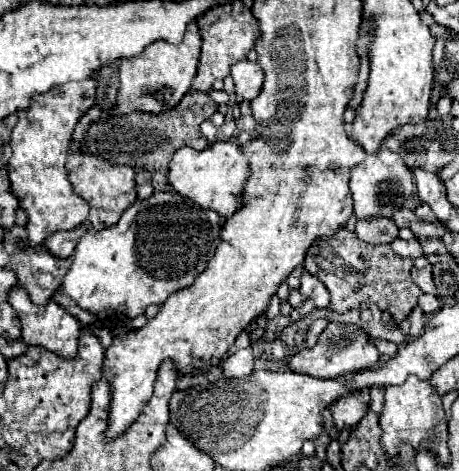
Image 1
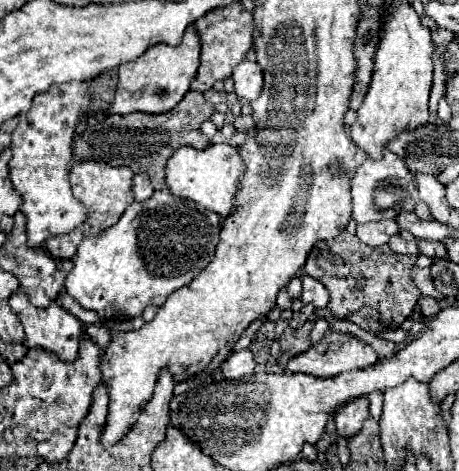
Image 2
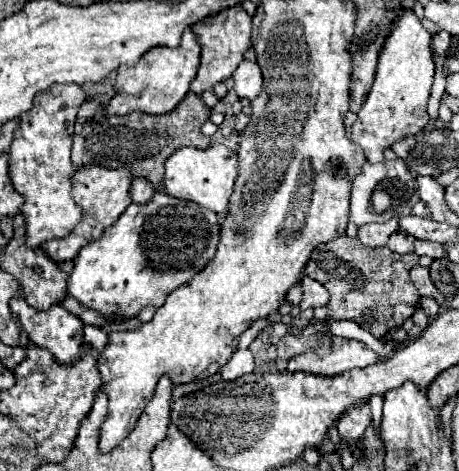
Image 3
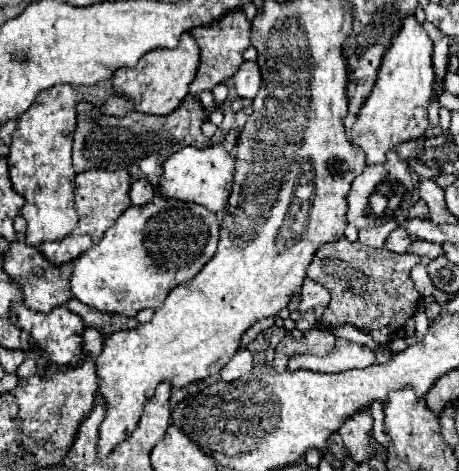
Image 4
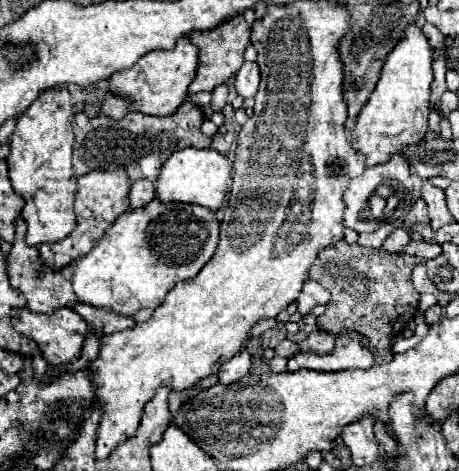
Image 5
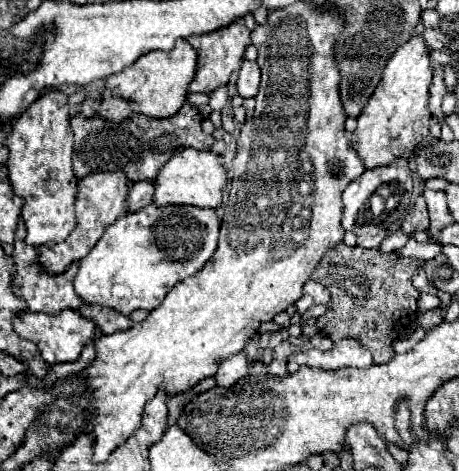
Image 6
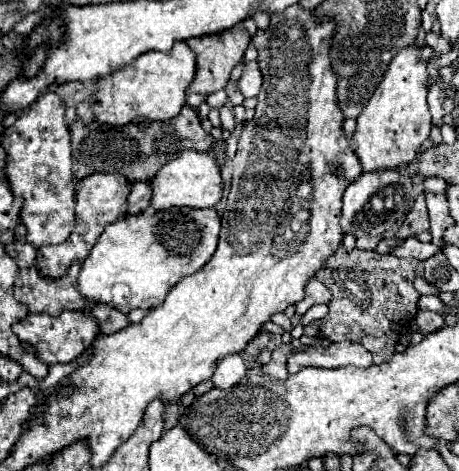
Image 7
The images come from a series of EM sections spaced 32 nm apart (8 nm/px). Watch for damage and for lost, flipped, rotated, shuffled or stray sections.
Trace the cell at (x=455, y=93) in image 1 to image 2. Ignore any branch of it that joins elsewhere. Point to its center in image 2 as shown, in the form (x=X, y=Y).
(x=457, y=87)

